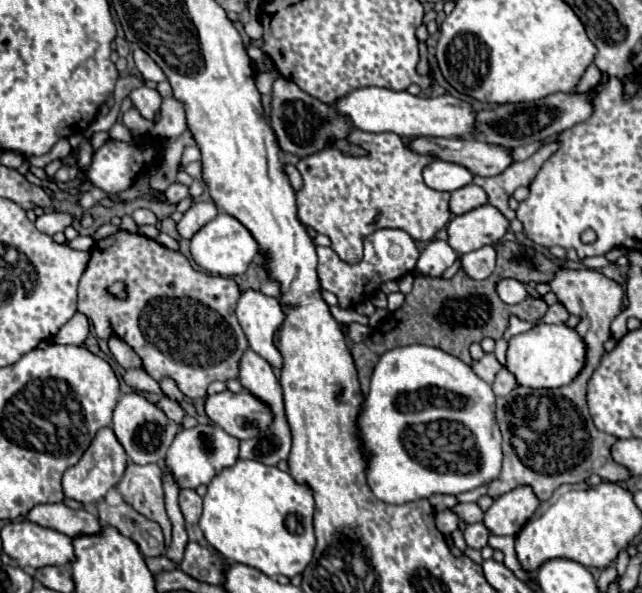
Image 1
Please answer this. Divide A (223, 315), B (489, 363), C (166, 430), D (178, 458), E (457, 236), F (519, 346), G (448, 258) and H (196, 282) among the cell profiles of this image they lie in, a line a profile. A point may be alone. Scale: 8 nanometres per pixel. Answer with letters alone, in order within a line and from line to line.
A H
B
C
D
E
F
G

